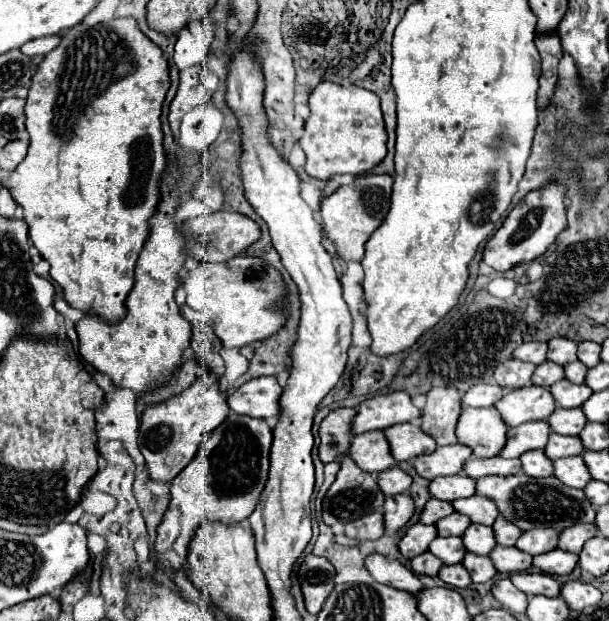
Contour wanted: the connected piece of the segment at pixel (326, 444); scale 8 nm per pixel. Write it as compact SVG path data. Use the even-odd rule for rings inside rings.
M335 408L321 422L319 458L323 464L329 464L349 452L351 438L353 438L351 424L353 424L355 414L357 414L357 410L353 410L353 408Z

